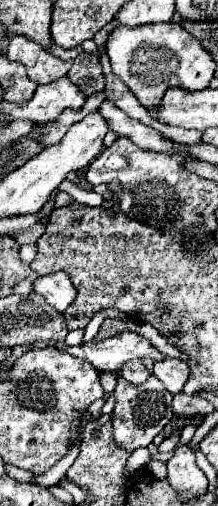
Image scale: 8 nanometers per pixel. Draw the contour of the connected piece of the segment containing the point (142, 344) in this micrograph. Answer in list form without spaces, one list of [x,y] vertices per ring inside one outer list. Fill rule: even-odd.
[[[124,331],[104,341],[92,341],[86,345],[70,347],[70,355],[90,361],[98,371],[118,371],[122,363],[138,357],[148,357],[152,361],[166,359],[166,355],[162,355],[148,339],[130,331]]]

